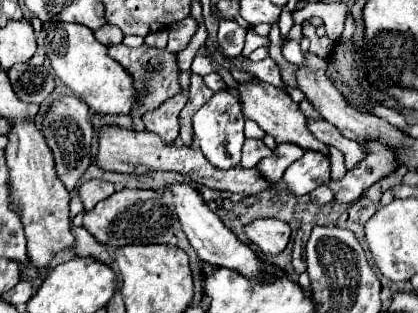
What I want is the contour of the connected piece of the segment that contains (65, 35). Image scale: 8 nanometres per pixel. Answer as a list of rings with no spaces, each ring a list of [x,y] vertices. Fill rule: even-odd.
[[[46,23],[44,25],[46,55],[52,63],[54,73],[62,83],[66,83],[72,93],[82,99],[94,113],[100,115],[130,115],[140,103],[138,91],[132,85],[132,75],[108,57],[106,47],[94,39],[94,33],[78,23]]]

